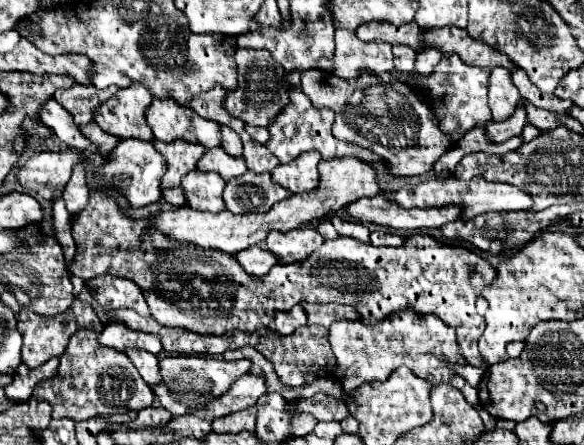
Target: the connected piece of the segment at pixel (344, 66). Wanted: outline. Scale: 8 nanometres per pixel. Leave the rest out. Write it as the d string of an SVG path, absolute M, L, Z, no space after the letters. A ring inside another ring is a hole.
M335 32L335 76L345 80L355 78L361 68L369 68L373 74L385 74L393 68L391 44L385 42L363 42L355 32Z

